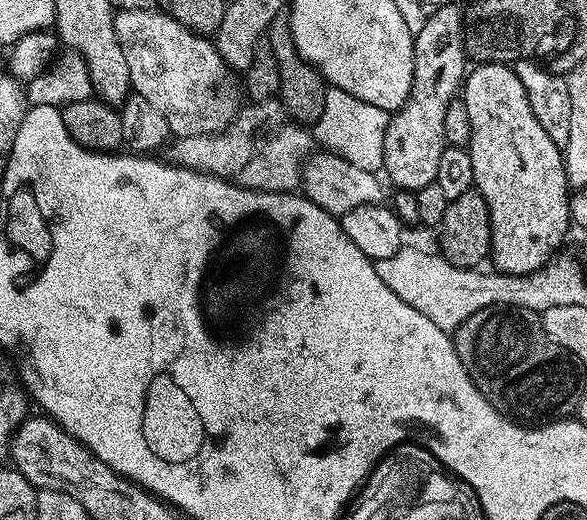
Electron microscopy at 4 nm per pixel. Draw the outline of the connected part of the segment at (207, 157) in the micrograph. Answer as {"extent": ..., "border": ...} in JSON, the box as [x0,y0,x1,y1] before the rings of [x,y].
{"extent":[166,99,285,178],"border":[[[278,99],[269,100],[266,103],[255,102],[250,106],[240,107],[234,124],[221,132],[201,134],[200,136],[181,136],[172,139],[166,149],[166,152],[168,151],[166,159],[170,163],[179,165],[180,168],[188,168],[201,174],[224,178],[238,177],[240,170],[254,155],[257,145],[264,139],[263,127],[266,124],[271,130],[279,129],[285,124],[285,113],[282,103]]]}

